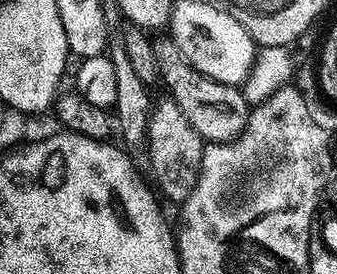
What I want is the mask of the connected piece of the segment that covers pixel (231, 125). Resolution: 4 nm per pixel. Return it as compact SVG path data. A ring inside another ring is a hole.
M167 35L159 36L152 42L157 73L162 77L162 84L164 80L165 86L168 87L170 98L186 114L196 133L208 142L232 140L239 135L250 111L243 91L237 85L223 84L214 78L206 78L189 66L173 40Z

